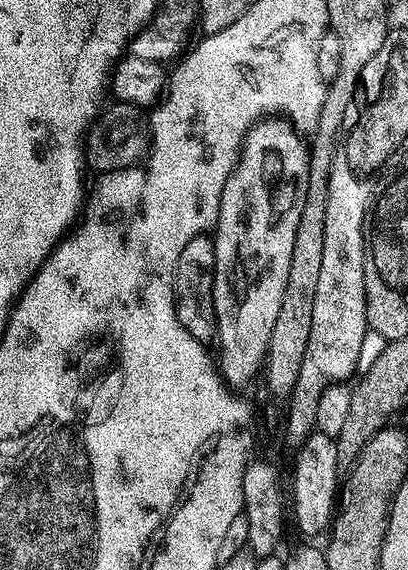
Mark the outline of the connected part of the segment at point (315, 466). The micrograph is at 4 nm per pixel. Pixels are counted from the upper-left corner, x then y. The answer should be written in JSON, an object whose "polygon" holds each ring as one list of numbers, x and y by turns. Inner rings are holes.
{"polygon":[[313,432,309,435,309,439,305,439,305,443,298,449,297,454,294,456,295,459,295,478,291,481,291,491,295,495,295,523,299,527,300,531,304,533,304,538,307,539,315,539,315,536,318,533,326,534,328,530,332,527,332,520,336,516,337,512,337,498,340,496,341,490,341,474,337,471,337,440,336,438,330,437,329,435,325,435,321,432]]}

